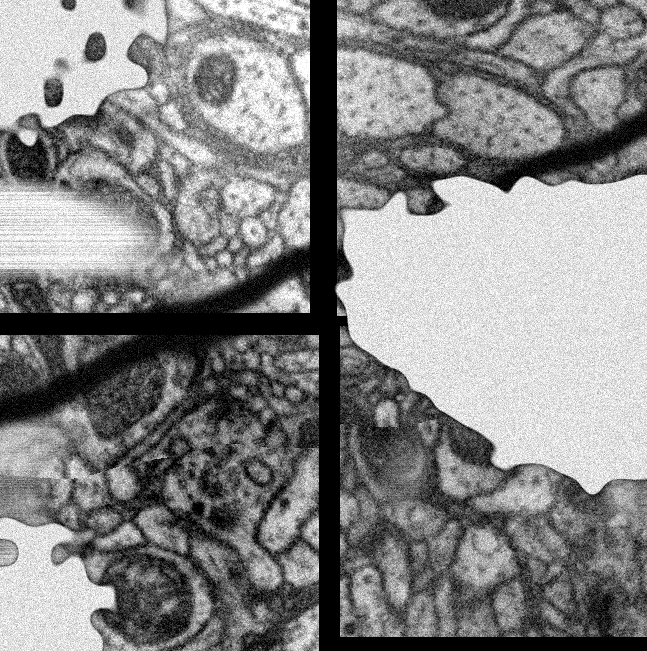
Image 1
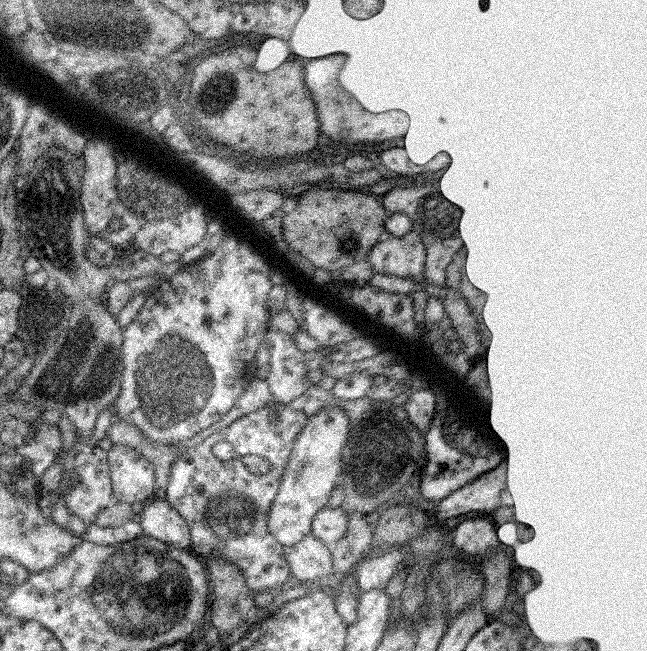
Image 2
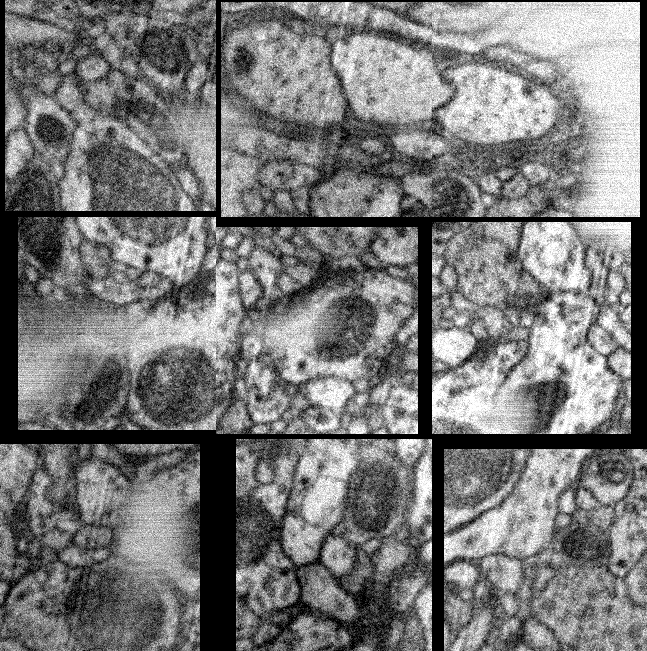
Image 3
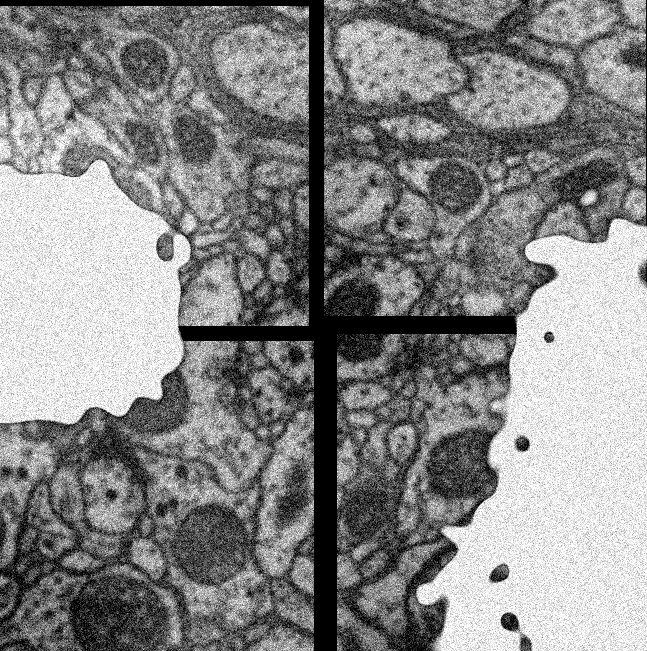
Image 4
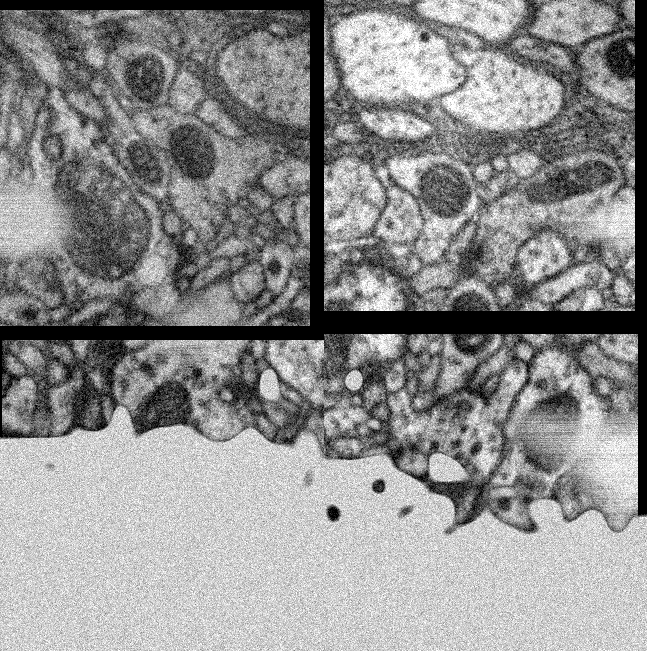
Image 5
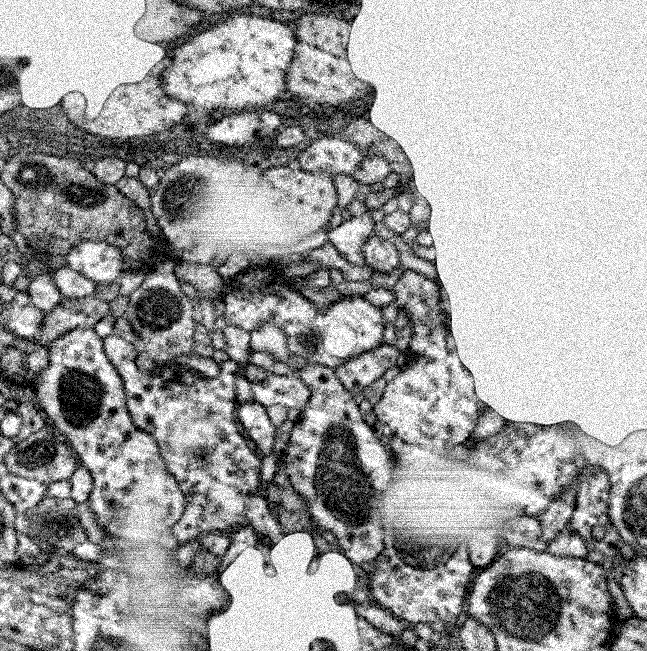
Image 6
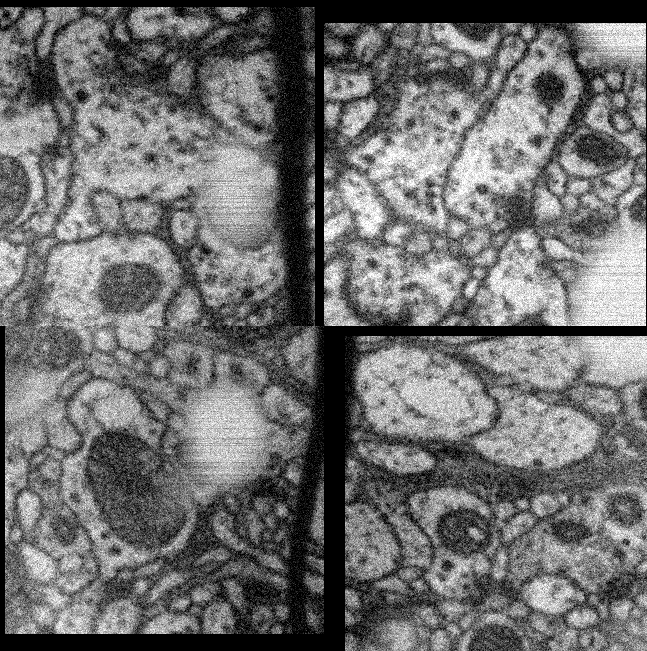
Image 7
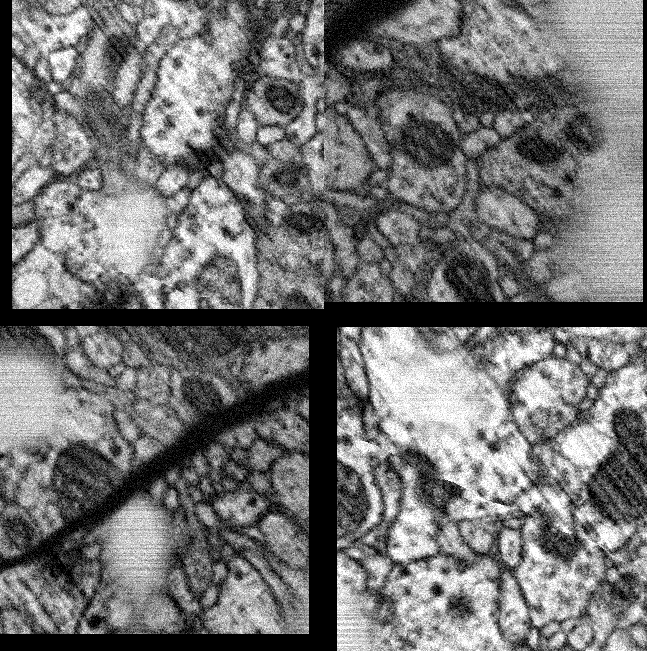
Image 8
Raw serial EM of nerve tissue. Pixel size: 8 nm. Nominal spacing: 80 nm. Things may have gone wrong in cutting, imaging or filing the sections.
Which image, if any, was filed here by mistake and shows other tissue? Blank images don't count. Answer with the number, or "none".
none

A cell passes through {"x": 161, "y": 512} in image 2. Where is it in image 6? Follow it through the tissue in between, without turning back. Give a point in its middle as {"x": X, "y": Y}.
{"x": 484, "y": 544}

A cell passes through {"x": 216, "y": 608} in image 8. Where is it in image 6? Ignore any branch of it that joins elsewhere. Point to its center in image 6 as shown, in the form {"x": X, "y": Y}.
{"x": 327, "y": 337}

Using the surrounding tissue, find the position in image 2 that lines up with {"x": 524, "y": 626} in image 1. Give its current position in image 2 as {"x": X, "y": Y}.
{"x": 513, "y": 619}

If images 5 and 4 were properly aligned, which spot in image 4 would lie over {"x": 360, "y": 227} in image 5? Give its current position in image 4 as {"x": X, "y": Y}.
{"x": 372, "y": 223}

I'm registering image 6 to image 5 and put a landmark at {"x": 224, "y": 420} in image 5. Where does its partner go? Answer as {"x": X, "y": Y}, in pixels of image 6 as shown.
{"x": 420, "y": 387}

